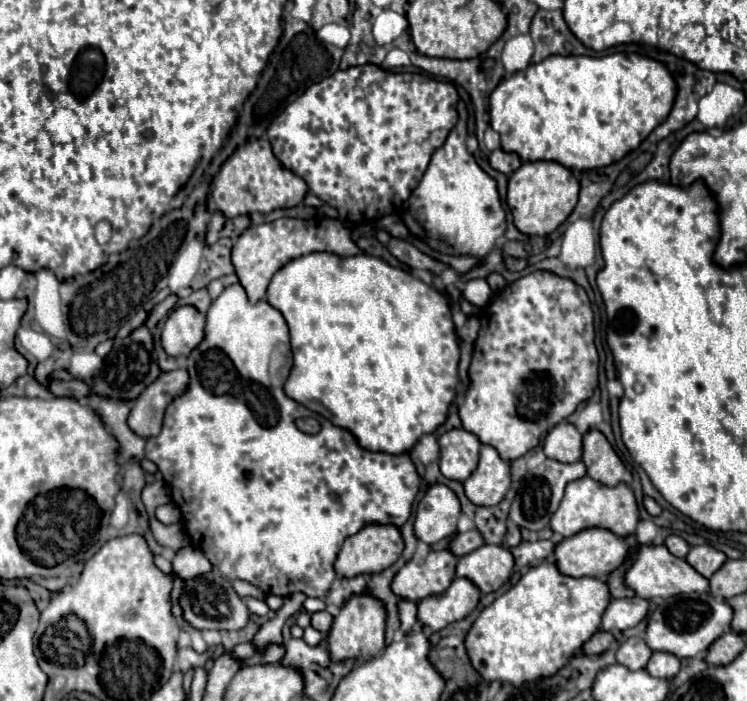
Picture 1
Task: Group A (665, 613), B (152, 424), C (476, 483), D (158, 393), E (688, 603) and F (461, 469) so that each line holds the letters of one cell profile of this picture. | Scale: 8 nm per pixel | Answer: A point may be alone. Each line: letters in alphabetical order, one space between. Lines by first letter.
A E
B D
C
F

